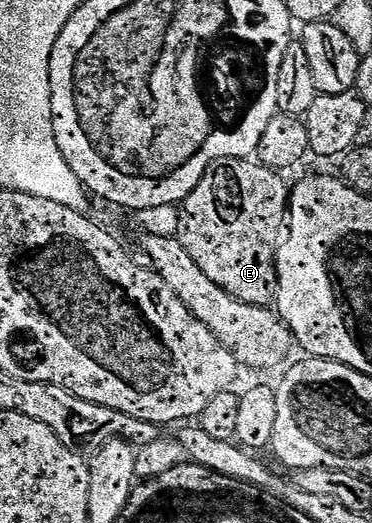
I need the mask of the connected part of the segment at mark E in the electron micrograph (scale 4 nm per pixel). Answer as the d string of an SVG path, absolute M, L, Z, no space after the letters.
M220 159L203 173L199 185L186 197L180 208L179 238L187 253L194 258L203 273L217 286L221 286L239 302L269 307L277 298L276 255L279 246L277 234L281 222L286 222L290 206L290 188L280 179L278 172L249 159Z

